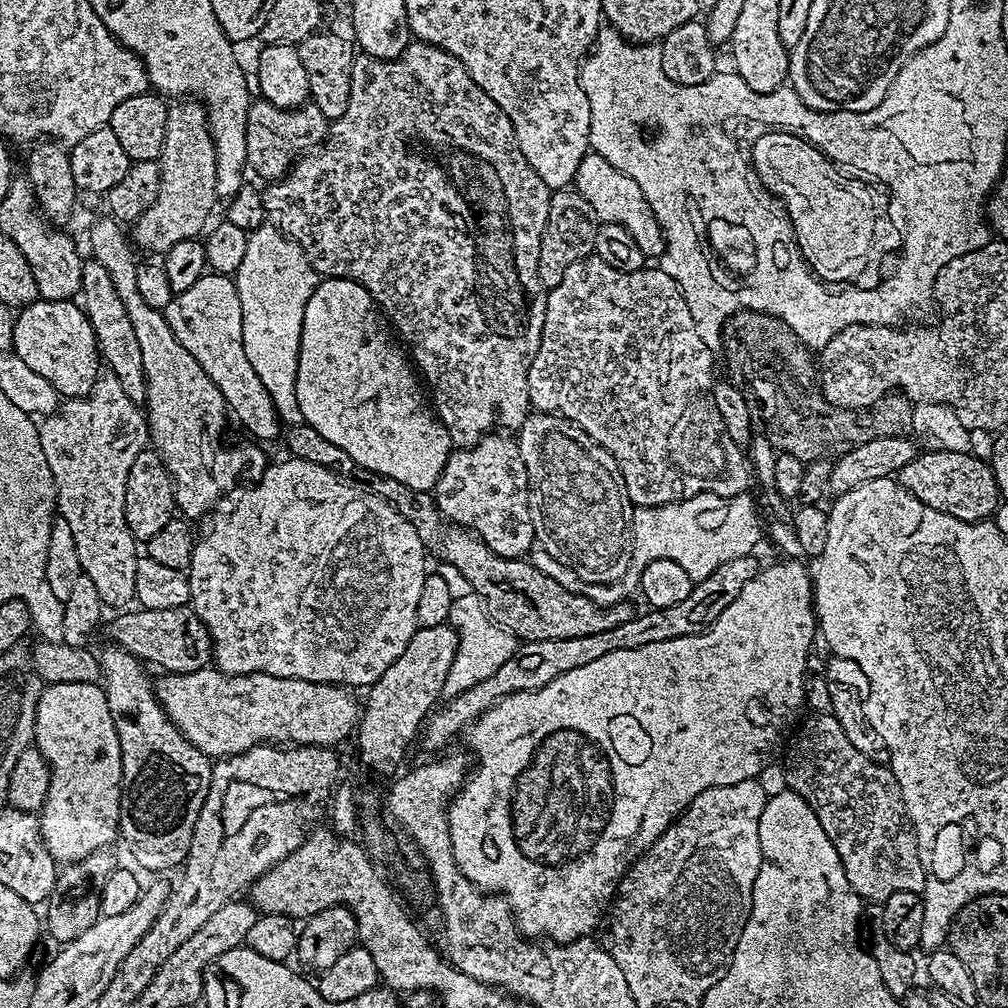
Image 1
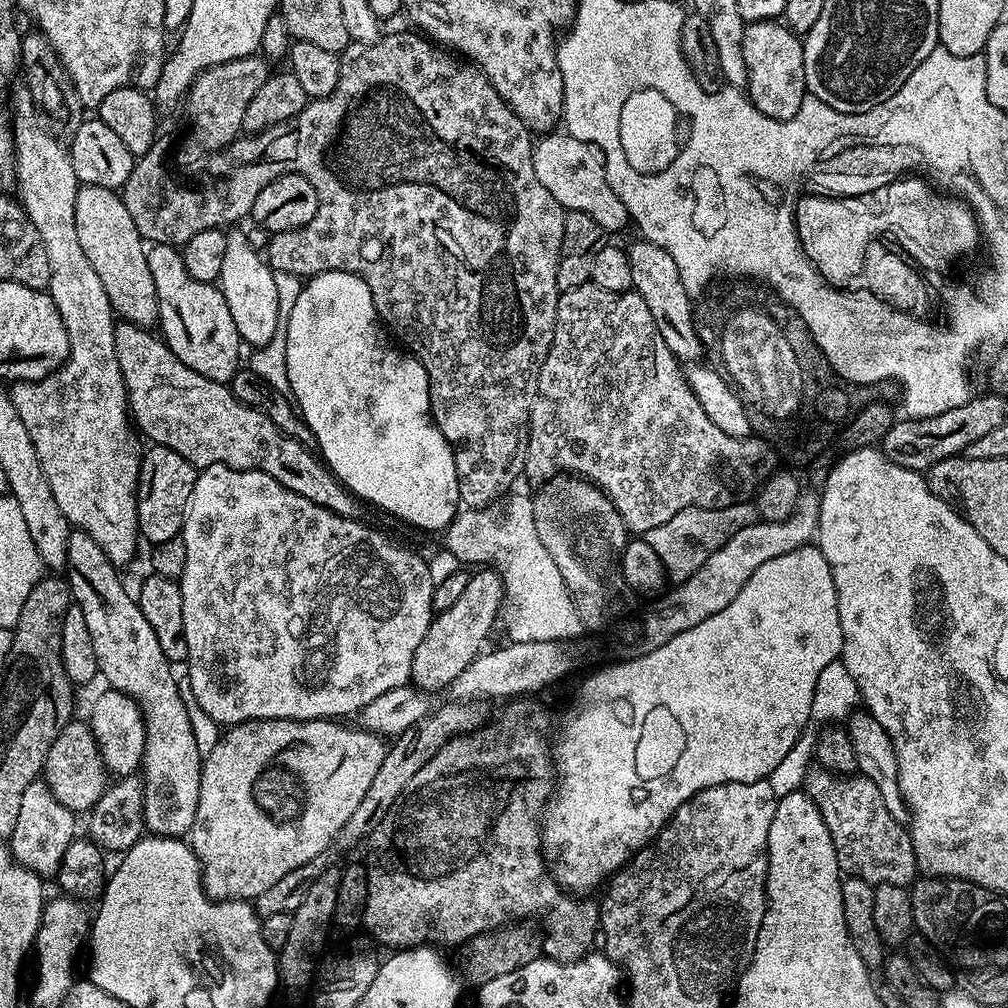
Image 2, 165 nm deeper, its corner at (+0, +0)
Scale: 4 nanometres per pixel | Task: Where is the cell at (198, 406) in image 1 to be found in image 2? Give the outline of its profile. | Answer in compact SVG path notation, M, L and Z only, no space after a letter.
M89 184L77 187L74 226L78 226L82 254L90 258L90 266L94 266L94 274L98 274L102 287L106 289L106 298L110 298L113 313L121 321L145 330L155 329L160 311L154 278L150 278L146 244L138 234L138 226L134 226L134 218L130 218L130 210L126 210L121 193Z

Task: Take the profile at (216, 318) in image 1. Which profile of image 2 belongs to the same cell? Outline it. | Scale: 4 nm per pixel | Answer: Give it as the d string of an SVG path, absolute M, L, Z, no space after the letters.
M152 244L147 253L150 278L154 278L158 294L158 328L164 343L178 359L190 366L190 370L198 370L198 374L219 384L228 384L241 367L242 341L230 315L230 306L226 306L226 298L216 284L190 278L183 255L173 245Z

